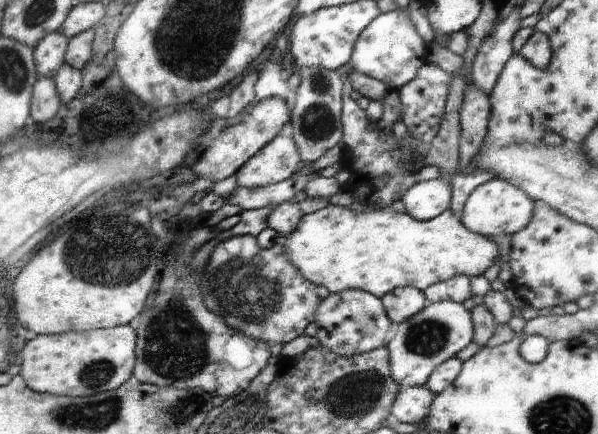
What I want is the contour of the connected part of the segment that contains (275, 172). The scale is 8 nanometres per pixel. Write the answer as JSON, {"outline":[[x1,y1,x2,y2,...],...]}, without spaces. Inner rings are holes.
{"outline":[[279,136,237,172,239,188,267,188,281,184,299,172,301,160,297,142]]}

